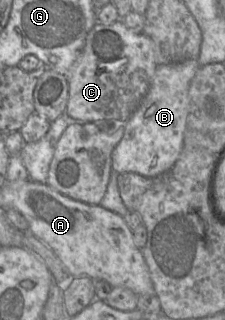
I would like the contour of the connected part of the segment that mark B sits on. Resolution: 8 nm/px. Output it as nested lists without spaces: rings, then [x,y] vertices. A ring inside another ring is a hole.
[[[198,59],[157,67],[146,96],[124,124],[123,137],[112,151],[112,171],[157,177],[173,167],[184,148],[190,108],[189,87],[199,68]]]

